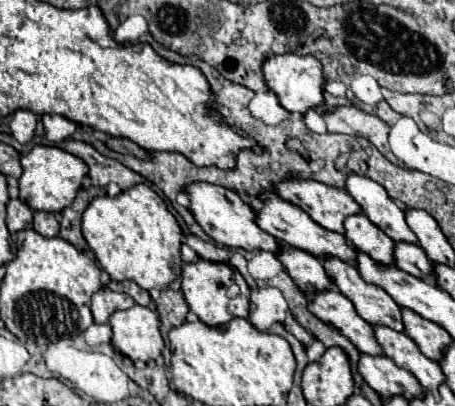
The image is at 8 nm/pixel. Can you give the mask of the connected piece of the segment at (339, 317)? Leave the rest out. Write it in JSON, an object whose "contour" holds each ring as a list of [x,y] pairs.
{"contour":[[[318,292],[310,300],[308,308],[322,322],[334,326],[340,334],[344,334],[360,352],[368,352],[368,356],[384,356],[384,350],[376,340],[374,328],[356,314],[352,302],[342,292]]]}

